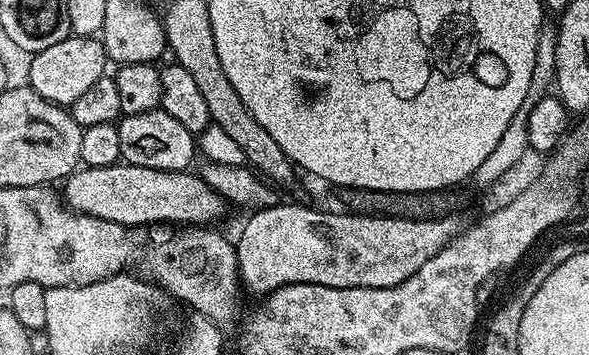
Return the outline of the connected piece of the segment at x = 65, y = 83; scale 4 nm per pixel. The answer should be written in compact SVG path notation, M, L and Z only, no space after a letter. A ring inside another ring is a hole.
M69 34L57 45L32 56L28 86L47 101L71 105L79 101L79 97L83 97L83 93L87 93L87 89L91 89L91 85L95 85L101 75L106 74L105 63L107 64L107 56L100 38Z

